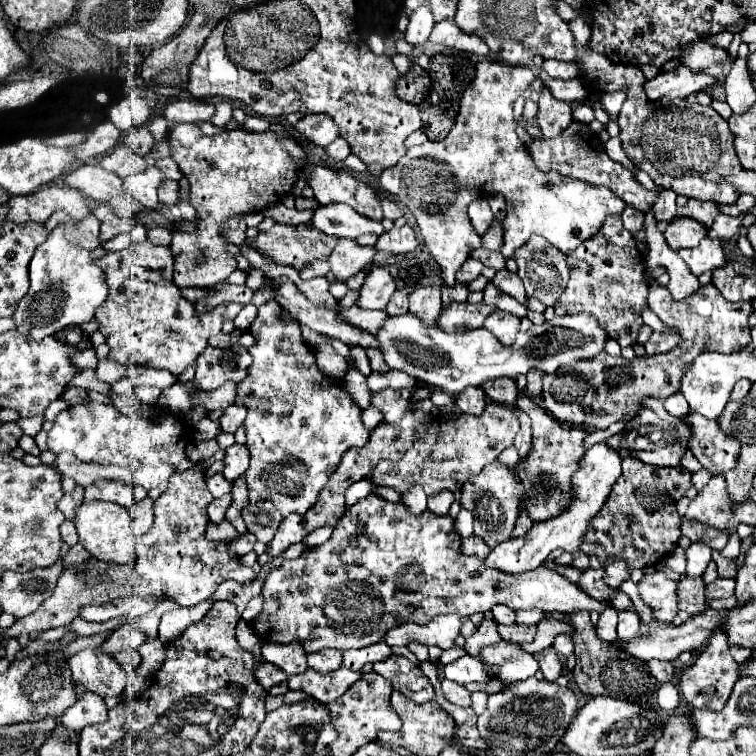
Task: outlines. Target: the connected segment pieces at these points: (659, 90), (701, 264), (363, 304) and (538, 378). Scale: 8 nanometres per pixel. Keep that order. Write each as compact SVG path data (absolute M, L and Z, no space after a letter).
M686 65L676 67L674 71L660 71L656 79L648 81L648 97L674 101L678 97L688 97L694 91L704 91L718 85L718 79L708 73L692 73Z
M704 237L698 247L694 249L680 249L678 255L686 261L690 271L698 277L704 271L714 271L726 263L724 251L718 241L712 241L710 237Z
M372 267L360 287L356 305L360 309L386 309L392 293L396 291L394 277L384 267Z
M528 373L528 385L526 385L526 393L532 399L538 399L542 395L542 373Z

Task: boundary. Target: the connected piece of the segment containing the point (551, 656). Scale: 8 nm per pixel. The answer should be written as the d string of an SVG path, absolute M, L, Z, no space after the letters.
M548 647L548 649L540 651L540 653L536 655L536 659L540 661L540 669L542 669L542 673L544 673L544 679L546 679L546 681L556 681L558 675L562 673L562 663L560 663L558 655L554 653L554 649Z

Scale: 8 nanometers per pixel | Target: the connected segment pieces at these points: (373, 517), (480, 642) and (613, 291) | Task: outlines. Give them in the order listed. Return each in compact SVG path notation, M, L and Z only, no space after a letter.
M368 495L350 507L334 527L332 537L316 547L306 549L298 559L284 561L280 569L274 569L262 587L264 607L262 613L252 621L252 627L262 639L292 643L294 639L308 649L308 653L320 651L324 647L332 649L360 649L382 641L386 631L400 623L426 625L436 615L456 613L468 617L476 611L490 611L492 605L504 603L518 609L540 609L546 613L570 613L578 609L602 611L604 603L588 597L578 589L578 585L560 577L556 571L546 567L536 567L532 571L510 575L488 567L478 557L462 555L462 537L454 529L454 519L450 515L436 515L424 511L422 515L410 515L402 503L390 503L382 497Z
M486 617L486 619L480 623L480 627L466 639L466 653L472 655L474 659L482 659L482 657L480 657L482 649L488 647L488 645L496 645L496 643L500 643L500 641L502 641L502 637L500 637L500 633L498 633L498 623L496 623L496 619L488 619L488 617Z
M610 215L596 237L590 237L584 245L568 253L568 267L570 281L556 305L546 307L546 319L550 321L556 315L590 311L598 317L600 325L608 327L610 337L616 339L620 347L634 345L638 331L644 325L640 311L648 305L648 287L644 285L646 267L642 265L642 257L638 267L638 253L632 245L632 235L624 229L620 215Z

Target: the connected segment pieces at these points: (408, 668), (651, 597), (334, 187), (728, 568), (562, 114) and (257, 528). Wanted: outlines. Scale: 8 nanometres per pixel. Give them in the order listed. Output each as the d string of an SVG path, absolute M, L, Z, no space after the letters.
M392 655L388 661L382 661L380 665L374 665L374 671L382 677L392 681L394 691L404 693L408 699L416 703L424 703L434 697L434 687L428 677L422 675L420 667L414 665L406 657Z
M656 571L652 575L644 575L638 583L638 593L642 601L652 609L654 619L670 623L676 617L676 581Z
M314 167L312 179L310 179L310 187L314 189L314 197L322 203L322 205L330 205L330 203L346 203L350 205L354 211L358 211L360 215L366 215L374 221L382 221L384 213L380 207L380 195L374 187L370 187L368 183L358 181L356 177L352 177L346 171L332 171L328 167Z
M718 551L712 553L712 559L716 561L718 565L718 577L736 577L738 573L738 565L736 565L736 557L734 559L728 559L728 557L720 557Z
M542 87L542 91L538 93L538 105L540 109L536 115L536 123L544 137L560 135L560 131L574 121L570 103L556 99L548 87Z
M258 501L258 503L252 503L246 509L242 509L242 519L244 519L248 531L252 531L258 541L268 541L274 537L278 525L282 521L282 515L274 507L272 501Z

